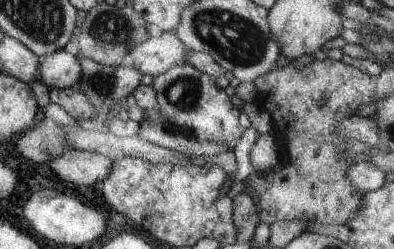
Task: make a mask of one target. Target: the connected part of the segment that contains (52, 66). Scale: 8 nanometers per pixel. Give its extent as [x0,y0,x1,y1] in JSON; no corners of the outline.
[40,50,81,89]

